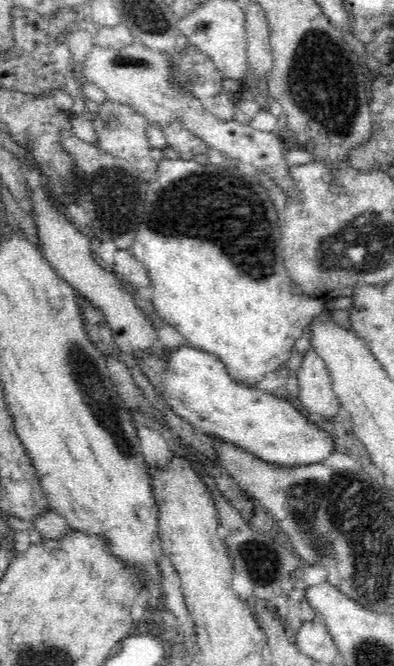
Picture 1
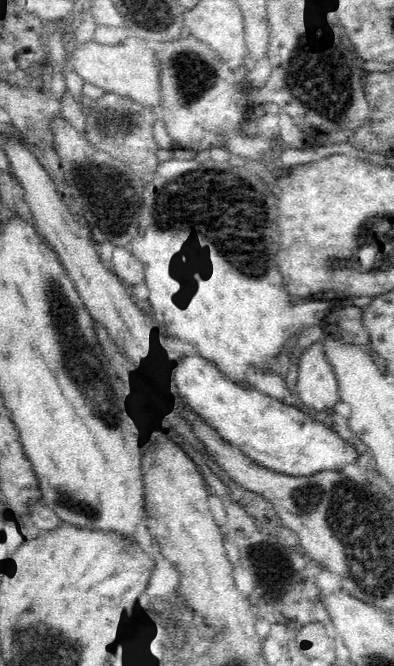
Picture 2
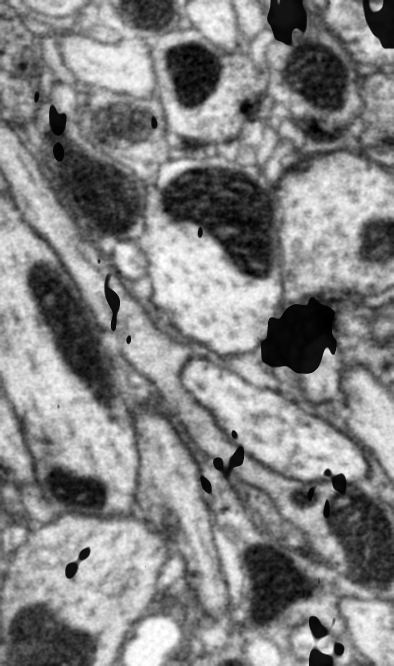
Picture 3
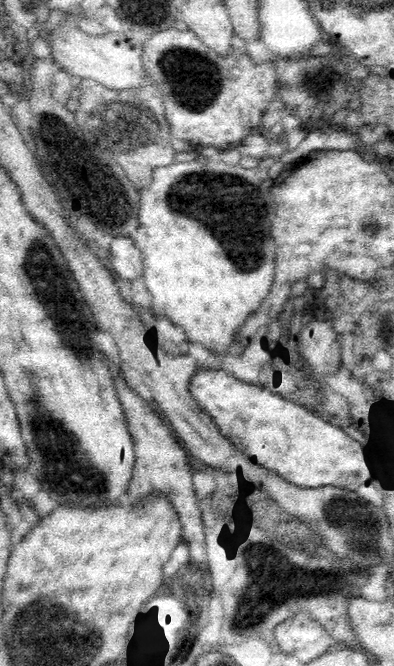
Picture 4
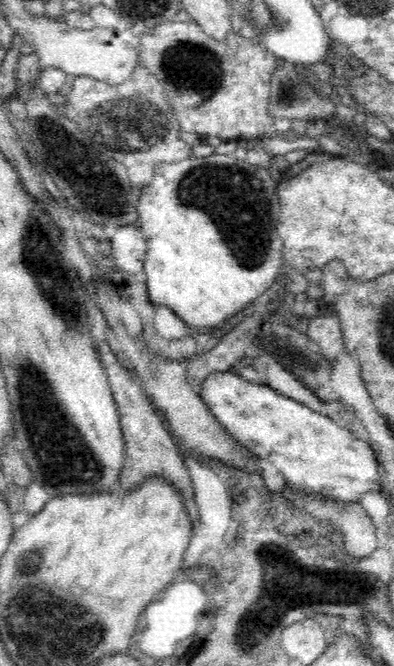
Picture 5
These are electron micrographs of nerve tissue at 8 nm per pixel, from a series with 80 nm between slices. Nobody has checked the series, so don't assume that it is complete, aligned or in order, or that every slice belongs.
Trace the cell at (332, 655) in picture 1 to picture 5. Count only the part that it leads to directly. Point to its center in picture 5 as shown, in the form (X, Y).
(306, 640)

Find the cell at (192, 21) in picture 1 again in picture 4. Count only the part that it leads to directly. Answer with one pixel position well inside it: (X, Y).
(206, 15)

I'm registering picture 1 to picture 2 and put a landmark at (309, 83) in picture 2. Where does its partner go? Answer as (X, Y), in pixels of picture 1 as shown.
(309, 85)

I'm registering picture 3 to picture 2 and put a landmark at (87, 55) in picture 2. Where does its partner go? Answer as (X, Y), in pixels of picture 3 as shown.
(89, 56)

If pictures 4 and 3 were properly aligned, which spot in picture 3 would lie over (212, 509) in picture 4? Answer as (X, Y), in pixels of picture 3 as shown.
(215, 507)

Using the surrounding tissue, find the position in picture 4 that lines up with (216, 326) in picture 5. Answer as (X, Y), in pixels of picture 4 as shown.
(216, 330)

